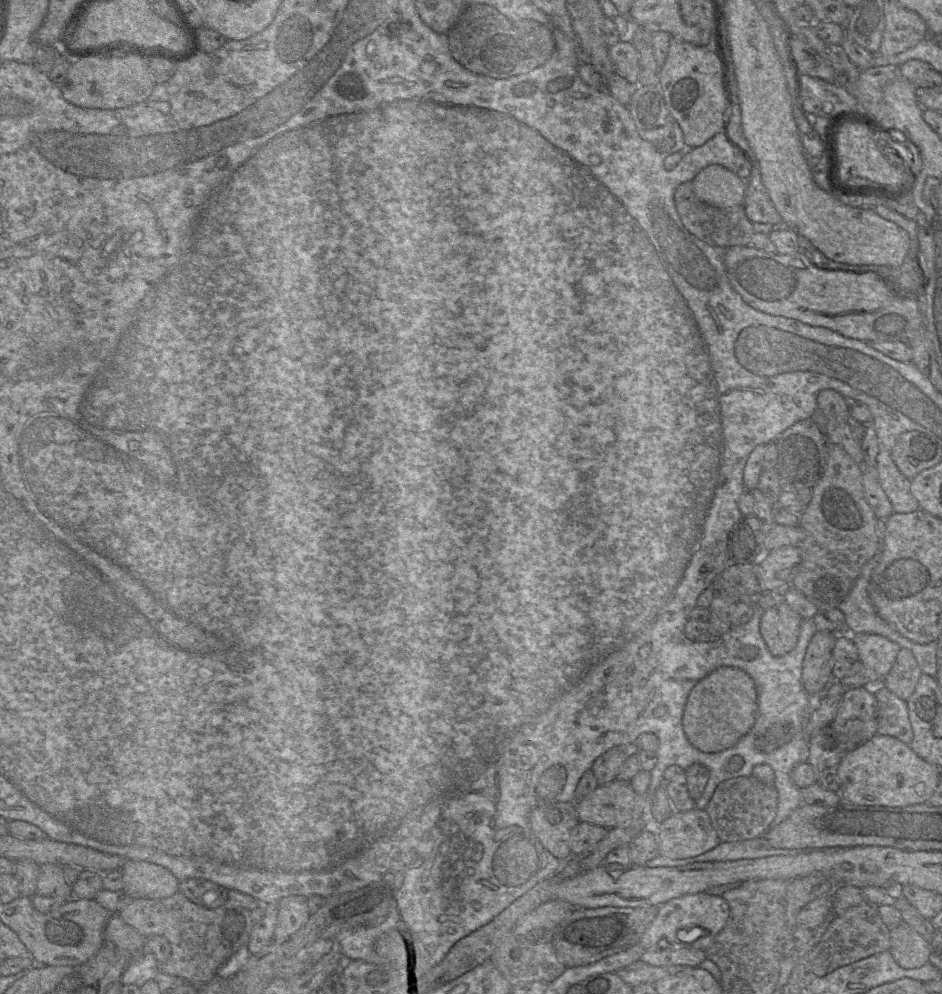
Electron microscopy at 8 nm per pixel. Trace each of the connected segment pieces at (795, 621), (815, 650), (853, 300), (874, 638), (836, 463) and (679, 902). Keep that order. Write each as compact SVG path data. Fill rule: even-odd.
M786 602L764 610L760 634L774 656L788 653L797 643L802 618Z
M816 631L811 638L802 664L801 679L809 695L818 694L824 687L833 682L833 648L836 634Z
M748 246L725 249L724 265L731 287L751 308L760 312L800 321L813 327L828 328L846 338L863 342L904 342L917 335L922 327L922 312L916 299L901 299L891 294L883 278L875 272L851 272L821 269L803 254L767 253Z
M877 634L851 635L860 659L868 670L870 683L881 683L892 668L901 648L895 642Z
M829 444L825 472L812 488L811 500L800 514L798 527L803 533L803 540L798 549L801 562L792 579L791 587L802 593L818 611L837 608L849 593L863 565L879 552L879 518L865 498L862 485L863 465L855 462L842 447Z
M703 892L673 898L657 907L655 918L642 933L637 944L644 950L657 947L670 947L671 949L691 947L706 951L715 936L725 926L728 917L729 905L721 896L712 896ZM691 927L701 928L701 936L691 943L679 942L677 932L682 928L688 929Z

